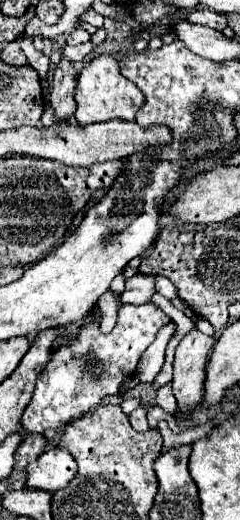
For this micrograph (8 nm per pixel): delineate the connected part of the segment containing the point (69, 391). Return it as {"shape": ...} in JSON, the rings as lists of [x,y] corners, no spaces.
{"shape":[[[123,304],[117,314],[117,324],[109,334],[101,332],[99,322],[101,312],[95,308],[89,316],[89,322],[79,328],[77,338],[71,340],[71,344],[53,350],[49,364],[37,376],[33,398],[21,418],[27,432],[41,434],[47,428],[61,432],[67,422],[73,422],[99,406],[105,394],[117,394],[125,378],[135,374],[139,358],[147,346],[155,342],[157,332],[167,326],[171,318],[163,314],[155,304]]]}

